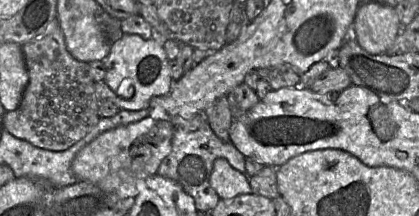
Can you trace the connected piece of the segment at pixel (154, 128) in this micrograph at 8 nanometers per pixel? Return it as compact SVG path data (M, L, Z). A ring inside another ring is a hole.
M151 116L110 129L101 133L76 154L71 163L71 170L79 181L89 182L106 193L116 195L120 199L136 198L141 182L157 174L162 160L171 152L174 130L175 127L170 121Z

